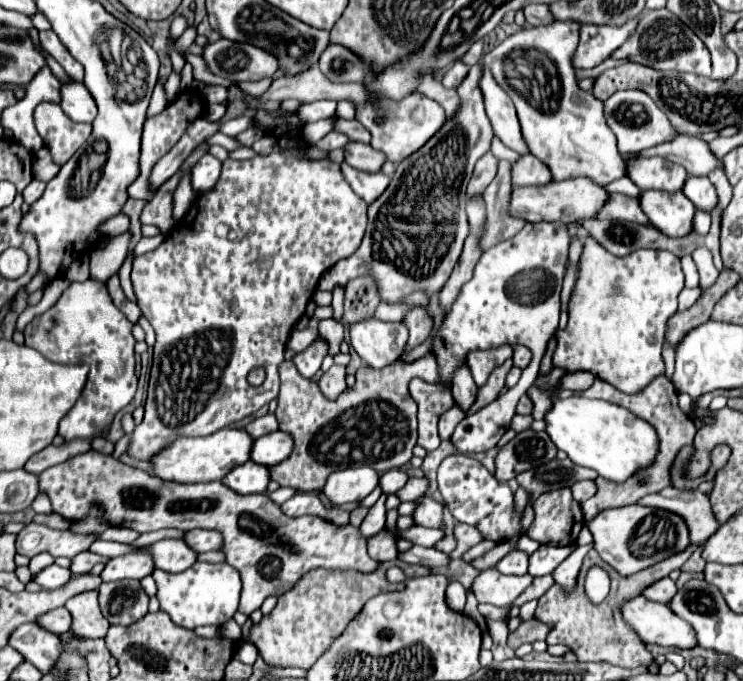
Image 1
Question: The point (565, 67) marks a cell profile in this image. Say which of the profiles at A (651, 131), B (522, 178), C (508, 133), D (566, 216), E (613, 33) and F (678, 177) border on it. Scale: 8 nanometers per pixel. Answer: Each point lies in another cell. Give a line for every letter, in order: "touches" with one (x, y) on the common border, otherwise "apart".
A: touches (611, 130)
B: touches (543, 163)
C: touches (512, 102)
D: touches (578, 177)
E: touches (575, 48)
F: touches (624, 166)

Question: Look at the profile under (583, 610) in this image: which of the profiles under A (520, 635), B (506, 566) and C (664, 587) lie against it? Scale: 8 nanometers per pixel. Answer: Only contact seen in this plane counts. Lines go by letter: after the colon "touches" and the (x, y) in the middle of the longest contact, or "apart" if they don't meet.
A: touches (545, 623)
B: apart
C: touches (654, 582)

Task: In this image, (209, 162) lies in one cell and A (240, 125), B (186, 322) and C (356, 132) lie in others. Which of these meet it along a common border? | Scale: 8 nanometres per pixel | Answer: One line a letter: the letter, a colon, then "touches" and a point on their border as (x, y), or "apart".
A: apart
B: touches (214, 183)
C: apart

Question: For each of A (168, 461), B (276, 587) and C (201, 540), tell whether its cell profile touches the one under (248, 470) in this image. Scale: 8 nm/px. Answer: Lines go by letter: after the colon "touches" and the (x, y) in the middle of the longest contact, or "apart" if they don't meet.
A: touches (233, 468)
B: touches (239, 492)
C: apart

